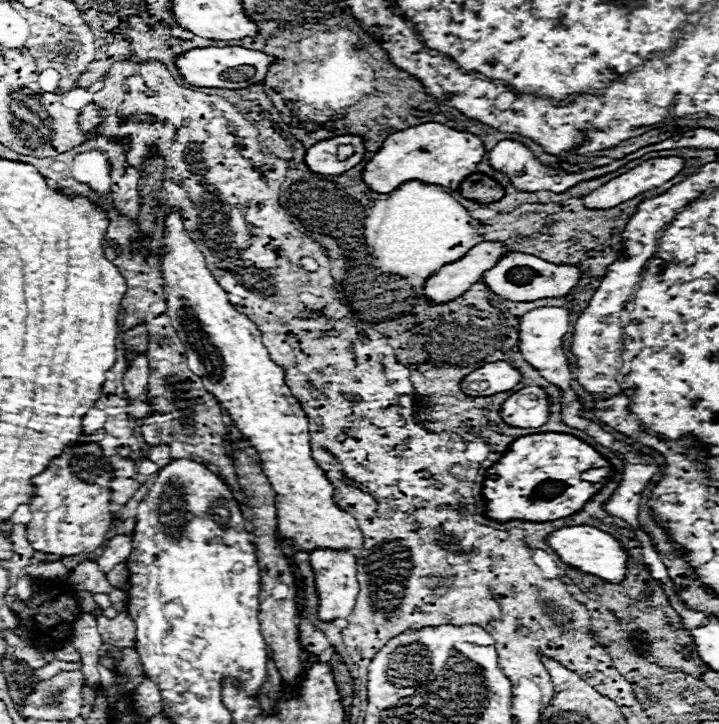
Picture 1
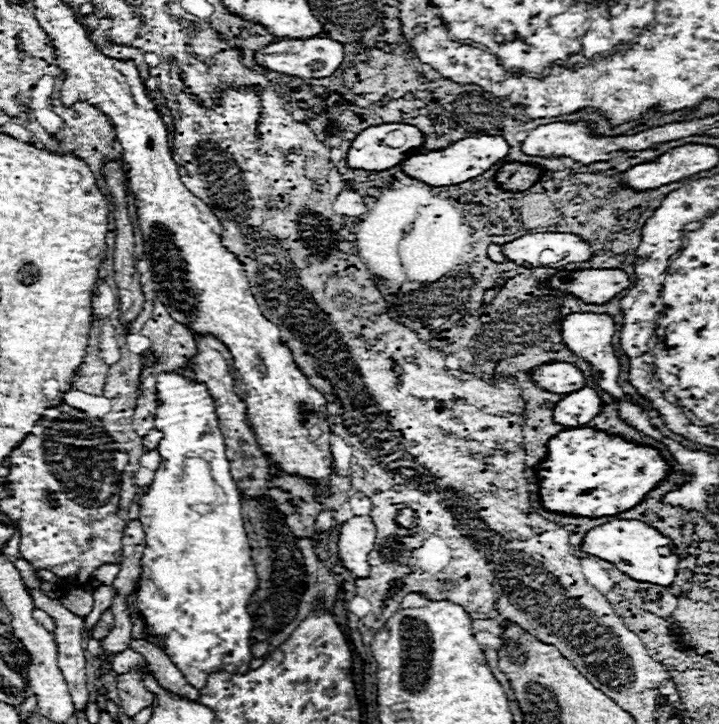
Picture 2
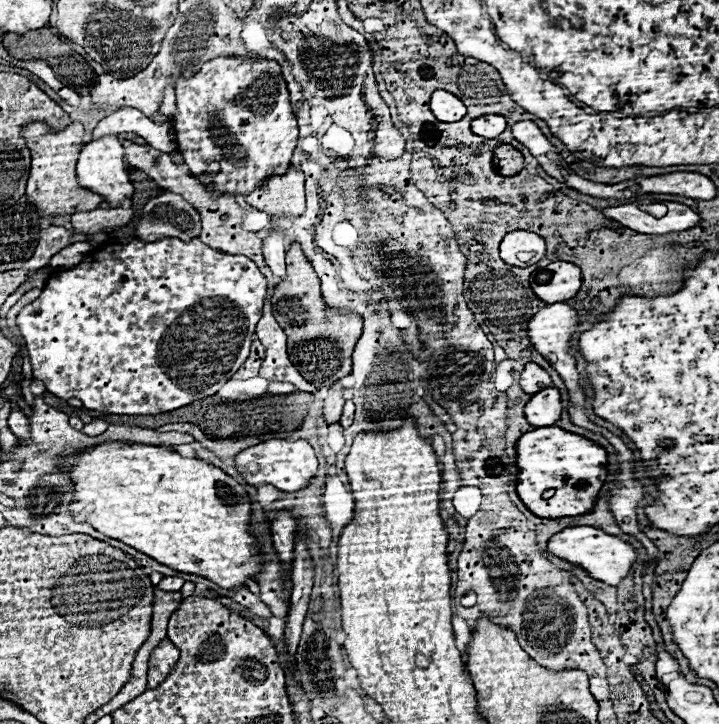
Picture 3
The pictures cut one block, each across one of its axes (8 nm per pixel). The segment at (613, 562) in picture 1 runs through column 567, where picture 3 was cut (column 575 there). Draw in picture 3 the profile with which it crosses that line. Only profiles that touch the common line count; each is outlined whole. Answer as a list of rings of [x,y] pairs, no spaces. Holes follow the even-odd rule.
[[[574,526],[574,528],[564,528],[562,532],[558,532],[556,536],[550,538],[548,542],[548,550],[572,564],[582,566],[584,570],[588,570],[590,576],[594,576],[596,580],[610,584],[610,586],[618,586],[630,572],[632,564],[636,564],[638,554],[636,548],[612,534],[606,534],[600,528],[594,526]]]

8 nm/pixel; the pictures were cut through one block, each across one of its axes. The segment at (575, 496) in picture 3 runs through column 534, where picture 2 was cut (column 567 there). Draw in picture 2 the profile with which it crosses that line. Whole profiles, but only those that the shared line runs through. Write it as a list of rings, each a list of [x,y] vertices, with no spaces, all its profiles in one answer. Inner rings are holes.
[[[566,428],[546,444],[548,454],[538,464],[538,492],[546,510],[568,516],[614,516],[630,510],[666,478],[670,466],[650,446],[638,446],[594,428]]]

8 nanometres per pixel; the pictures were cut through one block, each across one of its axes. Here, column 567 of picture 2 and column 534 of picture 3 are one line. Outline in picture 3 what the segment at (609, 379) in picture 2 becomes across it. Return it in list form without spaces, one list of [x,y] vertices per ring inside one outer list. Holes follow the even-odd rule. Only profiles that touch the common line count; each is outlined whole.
[[[556,302],[556,304],[550,304],[550,306],[542,308],[538,314],[532,316],[532,320],[528,322],[528,336],[530,336],[534,348],[536,348],[540,354],[546,354],[546,358],[548,358],[548,354],[554,354],[554,358],[552,358],[552,366],[554,366],[556,372],[562,376],[562,380],[566,382],[566,388],[568,388],[568,392],[570,392],[574,424],[576,424],[576,426],[582,426],[582,428],[586,428],[586,430],[592,430],[592,432],[610,434],[610,432],[606,432],[604,428],[592,424],[592,422],[586,418],[586,414],[584,414],[586,394],[582,392],[582,388],[580,388],[580,384],[578,384],[580,374],[576,372],[576,358],[572,356],[572,350],[570,350],[570,338],[572,338],[572,334],[576,332],[578,326],[580,326],[578,312],[576,312],[572,306],[564,304],[564,302]]]

